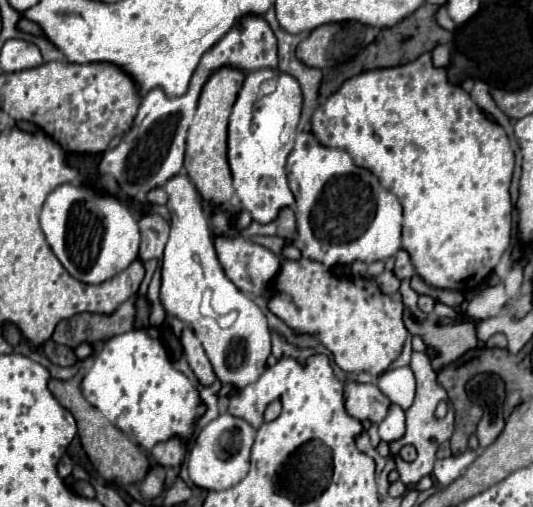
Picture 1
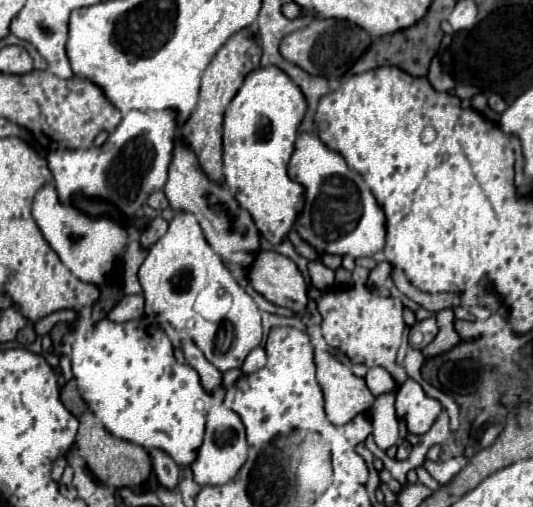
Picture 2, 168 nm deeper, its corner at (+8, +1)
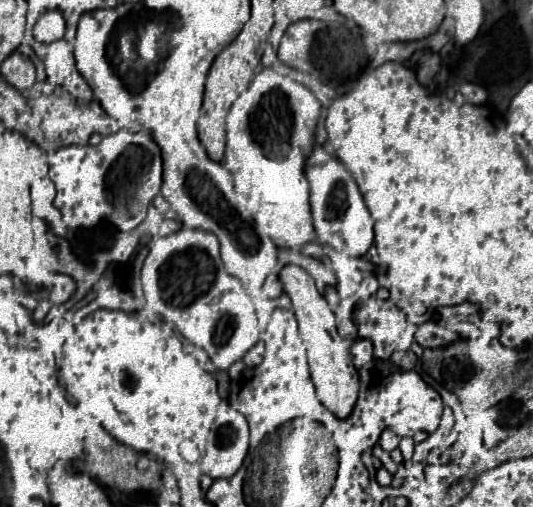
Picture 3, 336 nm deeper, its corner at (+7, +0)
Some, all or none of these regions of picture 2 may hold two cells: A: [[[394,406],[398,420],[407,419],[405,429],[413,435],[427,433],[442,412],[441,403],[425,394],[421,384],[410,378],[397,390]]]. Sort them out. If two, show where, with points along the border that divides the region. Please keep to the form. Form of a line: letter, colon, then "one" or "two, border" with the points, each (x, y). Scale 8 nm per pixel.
A: one

